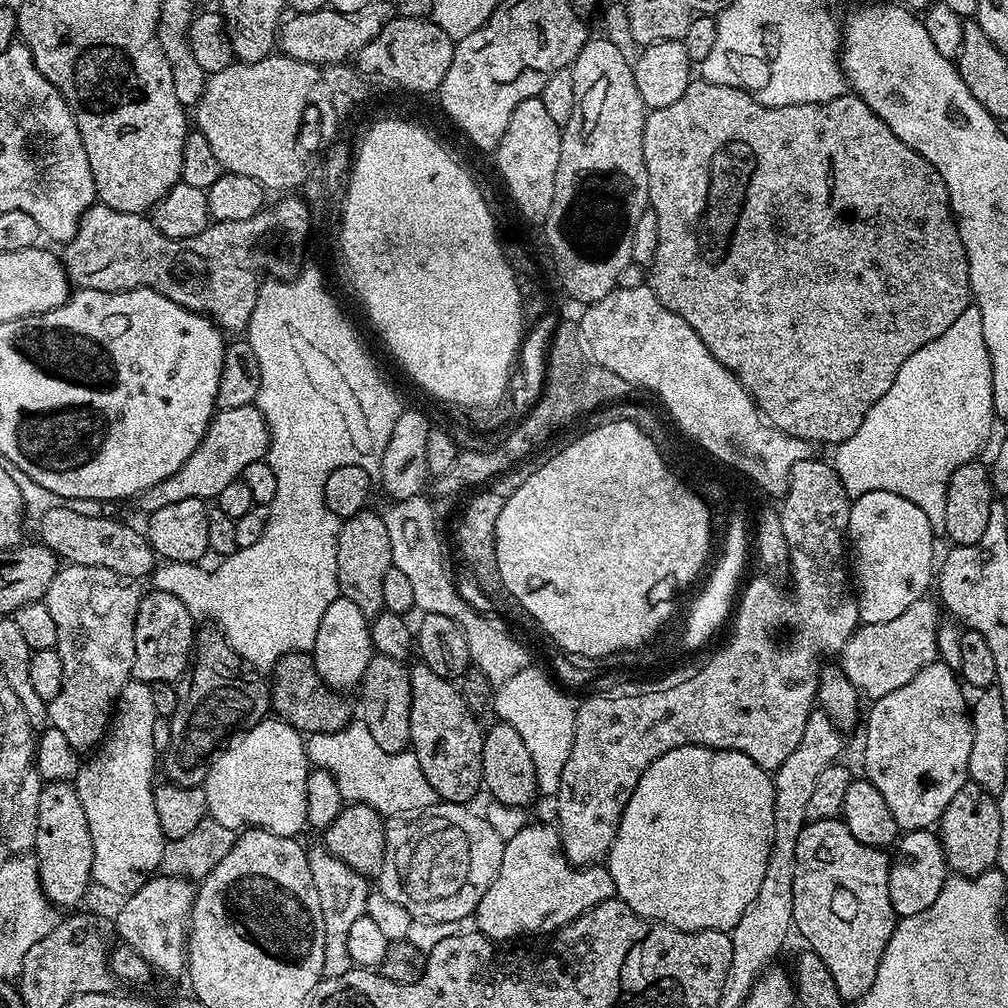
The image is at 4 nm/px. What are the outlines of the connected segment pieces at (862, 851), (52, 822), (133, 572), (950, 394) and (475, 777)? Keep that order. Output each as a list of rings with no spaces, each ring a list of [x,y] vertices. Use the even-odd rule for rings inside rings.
[[[843,819],[834,820],[814,820],[805,823],[804,829],[798,834],[798,842],[794,849],[794,888],[792,890],[792,922],[795,931],[800,931],[800,936],[805,940],[807,947],[814,954],[818,954],[818,958],[822,958],[822,962],[826,962],[826,966],[830,970],[830,975],[834,978],[834,982],[838,986],[838,994],[842,994],[845,1002],[854,1002],[858,998],[862,998],[866,994],[866,990],[870,990],[871,984],[874,982],[874,974],[878,974],[878,962],[882,962],[882,954],[886,950],[886,942],[890,942],[890,934],[894,934],[896,929],[897,915],[894,906],[890,906],[890,882],[888,881],[888,865],[890,856],[883,848],[875,848],[874,846],[866,846],[862,842],[858,842],[858,838],[854,838],[854,834],[850,834],[850,830],[845,826]]]
[[[67,780],[48,782],[42,794],[38,794],[38,838],[34,855],[40,865],[40,880],[45,892],[61,909],[75,909],[79,905],[76,903],[87,894],[88,884],[93,883],[94,862],[90,822],[86,822],[86,810],[82,810],[82,798],[78,798],[75,783]]]
[[[66,506],[46,510],[38,517],[40,524],[39,543],[47,546],[61,561],[78,566],[102,566],[118,574],[133,578],[151,577],[158,564],[158,557],[148,544],[148,537],[143,531],[131,528],[120,520],[111,520],[108,516],[97,514],[87,516],[78,514]]]
[[[969,306],[962,314],[958,314],[958,318],[954,321],[954,326],[950,326],[950,330],[946,330],[942,334],[938,334],[938,338],[926,342],[926,346],[922,346],[922,350],[914,350],[914,354],[910,354],[910,358],[906,358],[906,362],[902,362],[902,370],[898,370],[898,378],[894,378],[894,382],[890,382],[890,390],[886,390],[886,394],[882,394],[882,398],[878,398],[878,402],[874,402],[874,406],[870,406],[870,410],[862,418],[862,426],[858,426],[856,433],[850,438],[846,438],[846,442],[835,445],[834,467],[838,478],[842,478],[842,484],[848,491],[849,497],[855,498],[874,490],[886,490],[890,494],[898,494],[902,498],[914,502],[914,506],[918,506],[918,510],[922,510],[922,514],[926,514],[933,533],[943,534],[946,530],[944,521],[946,518],[946,490],[950,478],[954,474],[954,470],[958,470],[958,466],[977,459],[981,455],[979,452],[987,446],[988,439],[992,436],[992,423],[997,423],[997,420],[992,393],[992,363],[986,346],[986,334],[983,333],[982,314],[976,307]]]
[[[422,662],[408,668],[408,677],[412,687],[410,751],[418,758],[426,782],[434,786],[443,803],[471,805],[471,800],[482,792],[484,782],[480,755],[485,729],[480,728],[475,714],[468,709],[465,693],[449,677],[434,674],[434,670]]]

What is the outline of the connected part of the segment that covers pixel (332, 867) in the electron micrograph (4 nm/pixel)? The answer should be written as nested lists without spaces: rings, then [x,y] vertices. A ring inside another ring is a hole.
[[[323,846],[307,849],[310,875],[318,889],[318,906],[322,906],[322,970],[323,979],[342,978],[354,966],[348,949],[348,932],[357,918],[366,910],[366,898],[370,891],[369,881],[360,876],[346,862],[334,858]]]

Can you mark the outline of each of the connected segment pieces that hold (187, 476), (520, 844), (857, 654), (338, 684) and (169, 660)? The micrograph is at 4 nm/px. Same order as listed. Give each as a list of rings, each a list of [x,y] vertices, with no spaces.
[[[255,404],[220,408],[208,423],[204,441],[178,466],[170,478],[158,482],[150,490],[140,493],[138,503],[144,514],[154,510],[162,510],[162,506],[171,506],[174,502],[182,502],[185,498],[198,498],[205,502],[211,501],[218,494],[222,494],[228,483],[243,477],[246,466],[250,462],[258,462],[268,455],[268,443],[272,435],[264,421],[264,415]]]
[[[528,824],[520,828],[504,841],[502,850],[502,866],[498,878],[486,890],[482,902],[478,902],[474,913],[475,927],[483,936],[497,942],[508,942],[515,936],[536,936],[539,932],[551,934],[566,926],[574,918],[578,918],[586,910],[598,906],[598,902],[606,902],[616,896],[614,878],[607,867],[589,866],[577,868],[566,858],[564,847],[560,841],[560,829],[552,824]]]
[[[925,598],[914,602],[910,610],[898,614],[898,618],[890,622],[861,623],[838,654],[840,669],[857,690],[863,695],[865,692],[872,700],[890,694],[890,690],[898,690],[898,686],[906,686],[918,670],[937,659],[936,632],[942,621],[939,611],[935,599]]]
[[[338,596],[322,614],[318,624],[318,635],[310,653],[319,676],[331,688],[344,692],[350,686],[359,685],[373,654],[369,619],[350,599]]]
[[[155,590],[141,595],[138,614],[134,622],[134,666],[132,675],[137,680],[153,684],[179,681],[189,671],[194,655],[194,641],[197,629],[192,628],[194,617],[178,598],[172,594]]]

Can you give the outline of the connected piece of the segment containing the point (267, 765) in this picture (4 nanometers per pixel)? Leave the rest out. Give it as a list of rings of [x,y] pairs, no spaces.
[[[265,718],[262,722],[258,722],[258,726],[254,726],[250,731],[243,732],[241,736],[236,737],[223,752],[220,757],[212,763],[212,769],[208,771],[208,779],[204,781],[202,787],[206,794],[206,802],[208,803],[208,816],[213,820],[222,822],[222,826],[233,830],[243,830],[249,828],[261,828],[267,832],[273,832],[279,836],[299,837],[300,831],[305,831],[308,819],[306,818],[306,778],[310,771],[308,762],[308,750],[306,747],[305,737],[294,726],[290,726],[285,720],[279,718]]]

